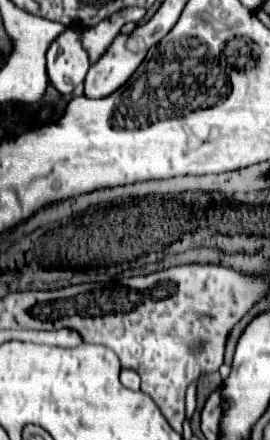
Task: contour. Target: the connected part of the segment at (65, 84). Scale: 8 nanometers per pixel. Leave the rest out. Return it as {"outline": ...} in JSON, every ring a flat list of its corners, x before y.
{"outline":[[67,29,47,49,49,81,61,95,69,95,77,85,83,83,87,71,89,59,81,47,81,33]]}

